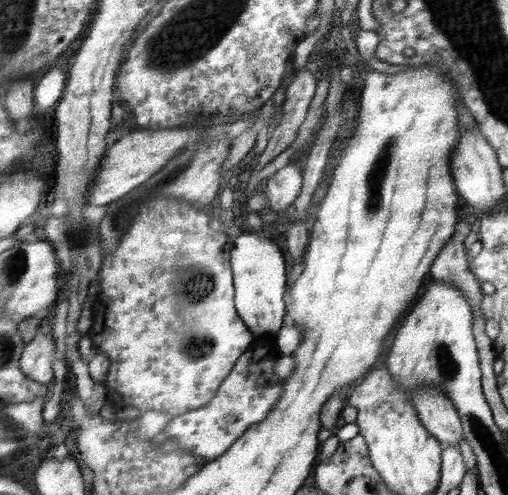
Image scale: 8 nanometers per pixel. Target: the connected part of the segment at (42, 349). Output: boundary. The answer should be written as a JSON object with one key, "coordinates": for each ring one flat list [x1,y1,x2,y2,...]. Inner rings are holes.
{"coordinates":[[53,330,47,334,38,333,22,353,22,372,39,384,49,384,53,378,52,361,56,351,53,334]]}

